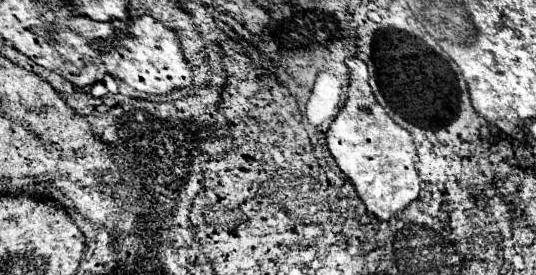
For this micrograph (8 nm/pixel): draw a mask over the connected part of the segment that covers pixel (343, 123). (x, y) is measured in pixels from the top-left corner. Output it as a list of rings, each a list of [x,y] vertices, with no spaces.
[[[353,58],[349,62],[349,92],[347,102],[325,132],[329,152],[333,154],[341,172],[353,182],[359,198],[367,210],[379,220],[397,216],[409,202],[413,202],[421,190],[417,176],[417,150],[409,130],[395,124],[387,112],[375,100],[369,84],[369,72],[363,60]]]

